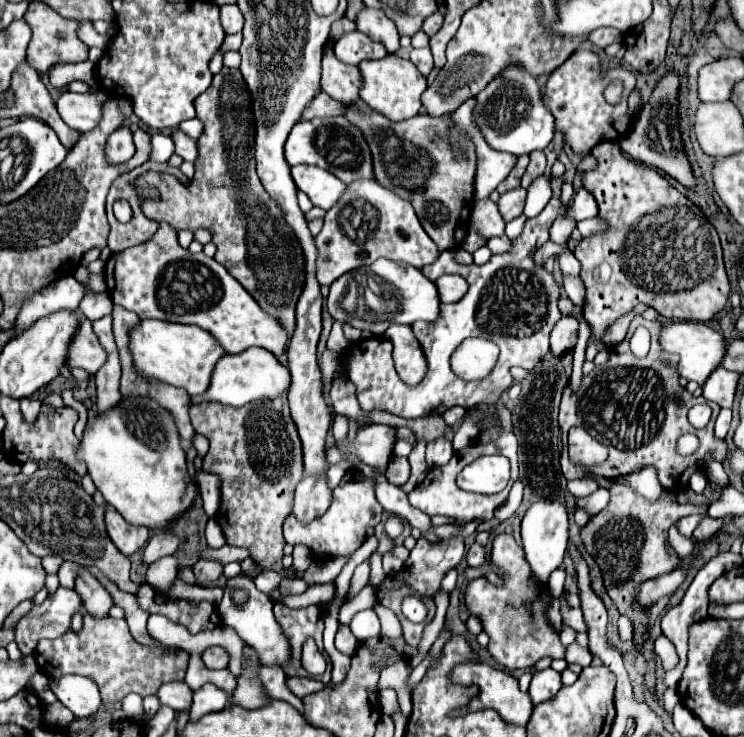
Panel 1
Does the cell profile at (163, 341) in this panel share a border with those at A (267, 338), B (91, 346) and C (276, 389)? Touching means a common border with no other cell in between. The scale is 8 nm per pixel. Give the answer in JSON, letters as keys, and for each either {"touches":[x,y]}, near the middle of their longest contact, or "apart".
{"A":{"touches":[189,324]},"B":"apart","C":{"touches":[210,379]}}

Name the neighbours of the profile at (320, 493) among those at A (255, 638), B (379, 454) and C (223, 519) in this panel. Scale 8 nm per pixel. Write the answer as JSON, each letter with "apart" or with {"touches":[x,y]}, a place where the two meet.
{"A":"apart","B":"apart","C":{"touches":[294,492]}}

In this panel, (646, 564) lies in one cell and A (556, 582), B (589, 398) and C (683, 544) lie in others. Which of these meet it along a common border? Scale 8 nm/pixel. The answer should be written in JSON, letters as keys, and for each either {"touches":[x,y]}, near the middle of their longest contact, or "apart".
{"A":"apart","B":{"touches":[670,491]},"C":{"touches":[669,545]}}

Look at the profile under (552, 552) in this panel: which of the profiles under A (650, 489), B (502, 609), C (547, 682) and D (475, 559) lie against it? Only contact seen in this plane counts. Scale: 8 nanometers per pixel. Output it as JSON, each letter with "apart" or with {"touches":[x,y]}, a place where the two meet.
{"A":"apart","B":{"touches":[529,565]},"C":"apart","D":"apart"}

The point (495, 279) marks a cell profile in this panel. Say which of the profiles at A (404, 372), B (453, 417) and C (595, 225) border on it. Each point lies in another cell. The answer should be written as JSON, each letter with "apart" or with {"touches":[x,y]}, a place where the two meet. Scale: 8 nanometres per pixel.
{"A":{"touches":[394,361]},"B":{"touches":[456,405]},"C":{"touches":[586,218]}}

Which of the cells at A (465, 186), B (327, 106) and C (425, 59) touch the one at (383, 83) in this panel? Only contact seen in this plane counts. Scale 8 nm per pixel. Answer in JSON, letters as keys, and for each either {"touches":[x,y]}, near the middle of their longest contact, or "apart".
{"A":{"touches":[385,115]},"B":"apart","C":{"touches":[416,68]}}

